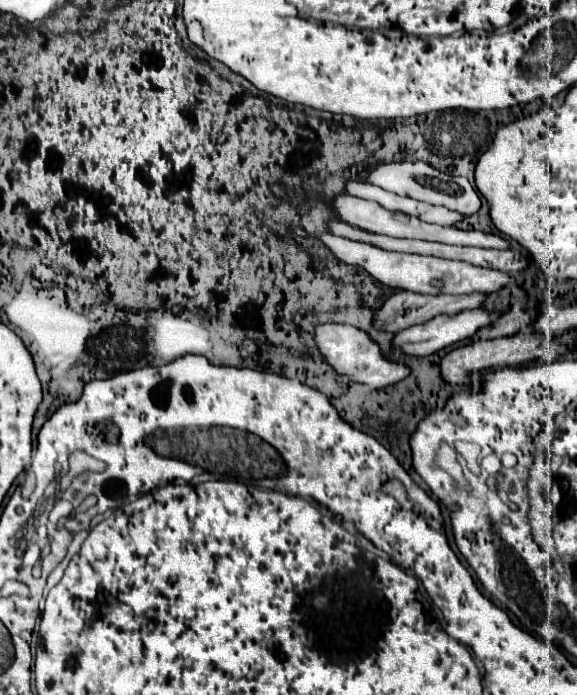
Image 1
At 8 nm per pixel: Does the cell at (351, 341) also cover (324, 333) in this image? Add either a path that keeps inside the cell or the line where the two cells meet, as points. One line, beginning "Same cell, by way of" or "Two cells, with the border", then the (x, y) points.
Same cell, by way of (337, 338)

